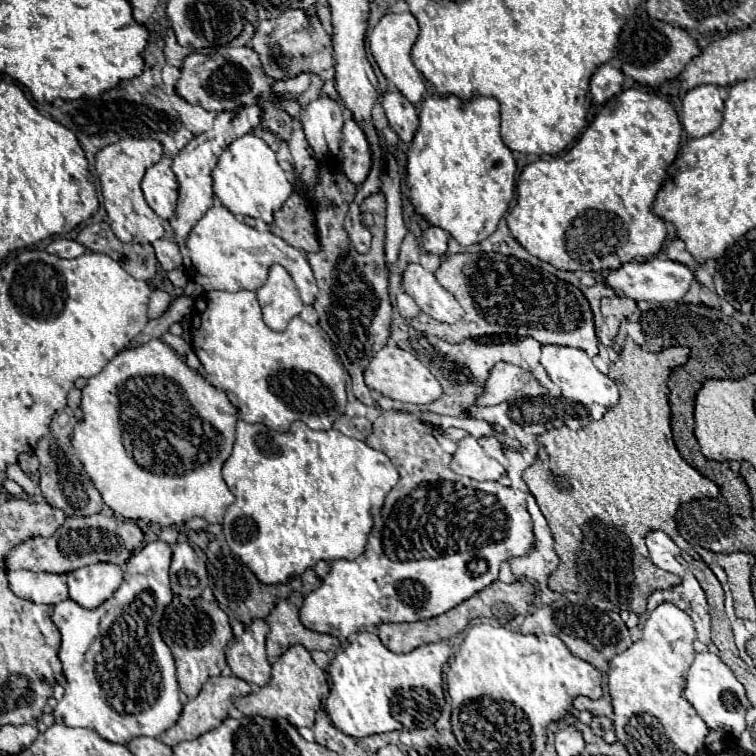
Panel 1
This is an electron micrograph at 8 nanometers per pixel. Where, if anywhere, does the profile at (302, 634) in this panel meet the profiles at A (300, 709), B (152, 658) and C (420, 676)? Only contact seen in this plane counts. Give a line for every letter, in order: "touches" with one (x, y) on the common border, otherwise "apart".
A: touches (291, 646)
B: apart
C: touches (339, 650)

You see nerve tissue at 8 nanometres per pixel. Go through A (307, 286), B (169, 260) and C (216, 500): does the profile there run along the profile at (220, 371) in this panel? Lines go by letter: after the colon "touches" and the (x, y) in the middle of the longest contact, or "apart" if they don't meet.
A: touches (229, 291)
B: apart
C: touches (215, 386)

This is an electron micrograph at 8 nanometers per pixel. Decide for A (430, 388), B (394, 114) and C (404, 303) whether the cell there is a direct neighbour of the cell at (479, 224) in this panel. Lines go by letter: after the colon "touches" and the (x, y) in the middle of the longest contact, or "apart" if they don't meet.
A: apart
B: touches (418, 125)
C: apart

